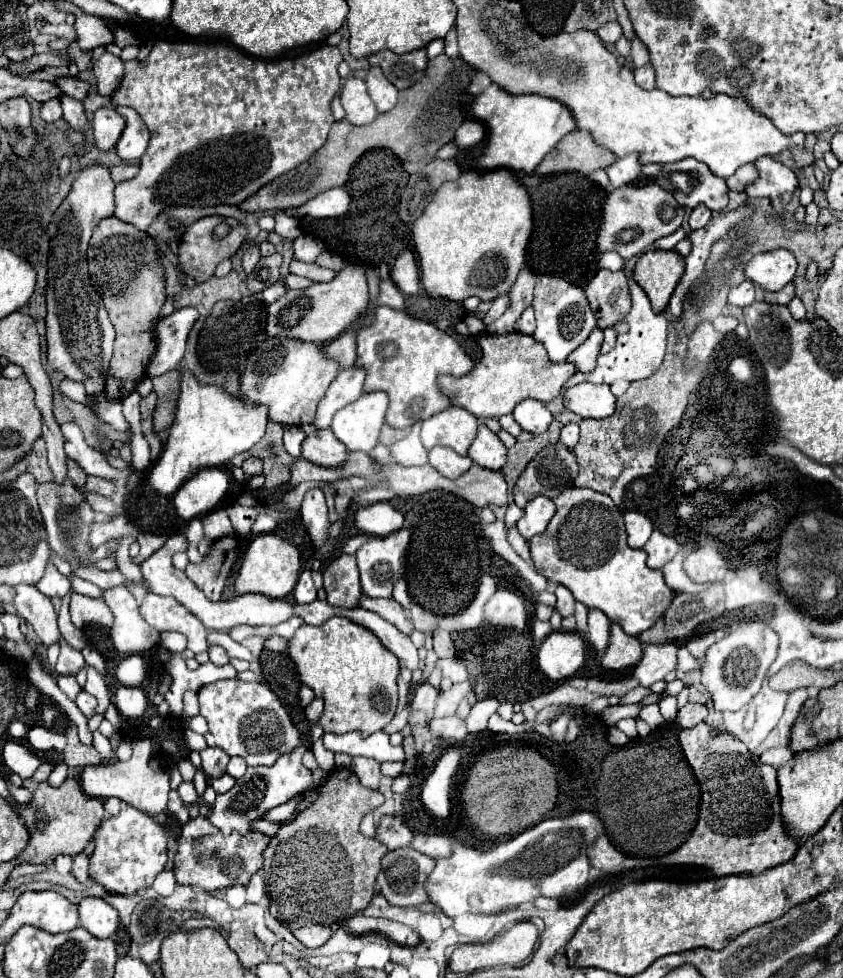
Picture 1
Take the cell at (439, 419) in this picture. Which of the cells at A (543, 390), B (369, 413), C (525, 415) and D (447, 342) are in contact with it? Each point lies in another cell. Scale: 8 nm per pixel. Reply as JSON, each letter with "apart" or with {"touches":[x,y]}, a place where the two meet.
{"A":{"touches":[466,409]},"B":"apart","C":"apart","D":{"touches":[442,410]}}

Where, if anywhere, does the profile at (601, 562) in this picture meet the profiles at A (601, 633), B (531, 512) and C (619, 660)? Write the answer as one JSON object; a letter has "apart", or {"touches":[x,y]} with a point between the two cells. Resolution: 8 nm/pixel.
{"A":{"touches":[602,613]},"B":{"touches":[548,522]},"C":{"touches":[622,629]}}

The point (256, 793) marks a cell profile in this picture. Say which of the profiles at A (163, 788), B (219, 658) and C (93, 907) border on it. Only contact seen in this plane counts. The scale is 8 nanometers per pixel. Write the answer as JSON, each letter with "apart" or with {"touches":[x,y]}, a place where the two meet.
{"A":"apart","B":"apart","C":"apart"}

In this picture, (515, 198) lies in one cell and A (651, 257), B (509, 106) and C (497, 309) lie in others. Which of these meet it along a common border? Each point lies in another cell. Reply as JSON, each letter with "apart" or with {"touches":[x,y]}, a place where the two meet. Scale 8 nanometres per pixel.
{"A":"apart","B":{"touches":[493,168]},"C":{"touches":[498,296]}}

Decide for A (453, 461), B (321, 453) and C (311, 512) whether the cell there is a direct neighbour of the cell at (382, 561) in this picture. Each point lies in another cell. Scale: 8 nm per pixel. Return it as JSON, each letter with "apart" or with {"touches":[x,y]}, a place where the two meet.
{"A":"apart","B":"apart","C":"apart"}

